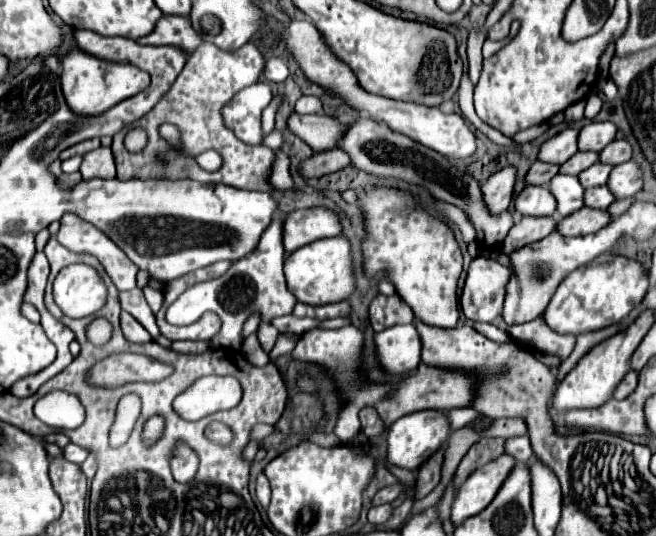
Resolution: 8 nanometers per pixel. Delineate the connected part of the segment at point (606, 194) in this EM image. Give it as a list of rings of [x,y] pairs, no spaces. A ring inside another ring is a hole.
[[[597,186],[597,188],[585,190],[585,206],[607,210],[611,202],[615,202],[615,194],[609,190],[609,186]]]

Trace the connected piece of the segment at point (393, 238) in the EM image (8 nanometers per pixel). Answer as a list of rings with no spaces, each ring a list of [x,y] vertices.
[[[361,190],[359,202],[365,212],[367,230],[367,238],[363,242],[367,278],[377,282],[383,272],[389,272],[397,294],[409,304],[415,318],[427,326],[445,330],[455,328],[459,320],[455,292],[457,278],[463,270],[463,258],[449,226],[423,210],[411,208],[411,198],[397,190]]]

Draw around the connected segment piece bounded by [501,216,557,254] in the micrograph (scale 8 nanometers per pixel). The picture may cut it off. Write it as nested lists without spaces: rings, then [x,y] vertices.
[[[523,216],[521,222],[517,220],[517,224],[511,228],[511,234],[505,238],[505,248],[501,246],[501,250],[505,250],[505,254],[509,254],[529,242],[537,242],[537,240],[545,238],[553,230],[557,230],[557,220],[553,216],[541,216],[541,218]]]

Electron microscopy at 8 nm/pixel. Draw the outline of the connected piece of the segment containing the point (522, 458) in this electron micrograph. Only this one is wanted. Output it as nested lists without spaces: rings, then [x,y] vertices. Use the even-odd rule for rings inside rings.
[[[513,436],[505,442],[505,454],[513,456],[517,462],[527,464],[533,458],[529,436]]]

